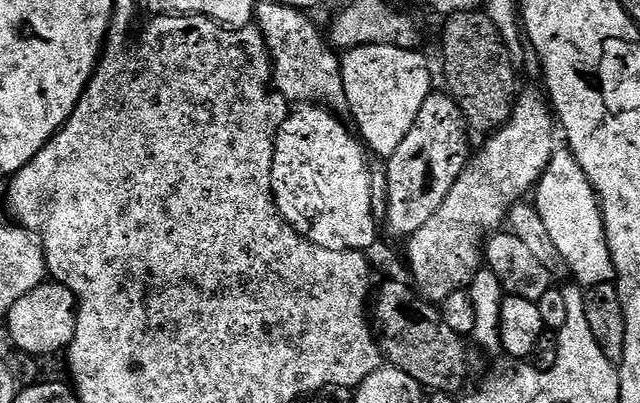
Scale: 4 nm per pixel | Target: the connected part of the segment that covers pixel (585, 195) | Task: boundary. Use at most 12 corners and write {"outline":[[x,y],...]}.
{"outline":[[556,148],[533,203],[581,287],[617,274],[598,194]]}

